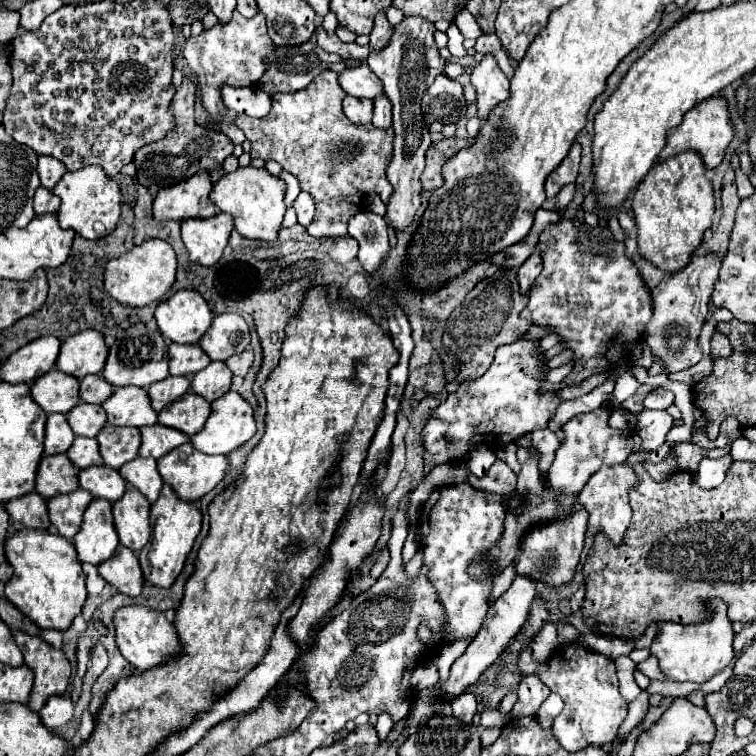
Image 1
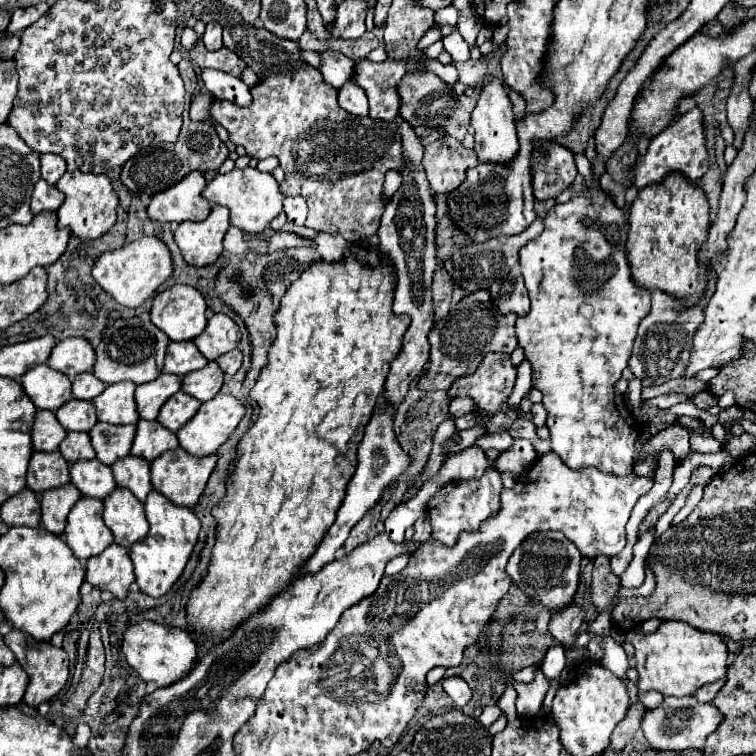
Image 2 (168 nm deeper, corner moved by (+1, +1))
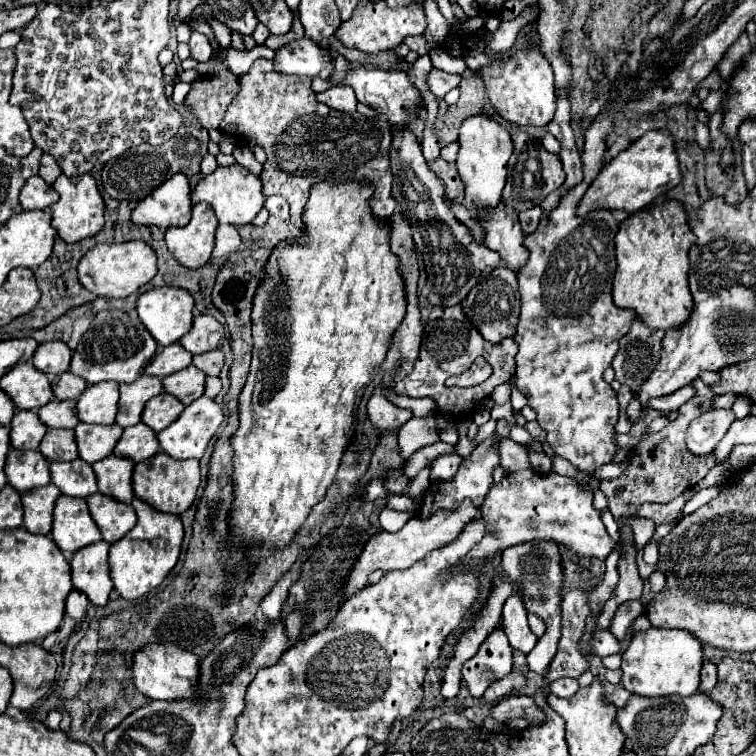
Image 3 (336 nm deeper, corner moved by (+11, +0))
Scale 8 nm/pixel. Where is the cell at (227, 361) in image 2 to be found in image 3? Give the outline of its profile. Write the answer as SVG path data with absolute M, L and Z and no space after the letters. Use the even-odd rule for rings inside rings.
M214 349L214 351L202 353L202 355L194 355L192 363L198 369L202 369L206 375L218 375L224 365L224 353L220 349Z

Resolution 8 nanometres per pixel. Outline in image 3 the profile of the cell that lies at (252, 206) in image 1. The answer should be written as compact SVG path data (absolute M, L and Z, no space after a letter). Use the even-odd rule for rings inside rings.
M230 165L230 167L216 167L214 173L206 175L204 179L198 181L198 185L192 191L192 203L208 203L220 223L230 223L234 227L252 223L252 219L258 215L258 211L264 207L264 193L262 193L262 181L252 175L246 167L242 165Z

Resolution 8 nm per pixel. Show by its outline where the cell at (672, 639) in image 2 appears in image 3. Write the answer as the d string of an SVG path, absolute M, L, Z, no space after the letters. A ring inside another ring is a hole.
M656 629L634 633L628 649L622 653L622 687L642 697L692 695L700 685L702 643L680 629Z

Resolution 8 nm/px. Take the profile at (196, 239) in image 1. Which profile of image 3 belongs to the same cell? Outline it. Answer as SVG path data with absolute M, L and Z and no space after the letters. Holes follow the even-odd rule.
M196 203L186 227L166 229L166 245L184 267L198 269L206 265L212 255L216 227L218 219L212 207L208 207L208 203Z

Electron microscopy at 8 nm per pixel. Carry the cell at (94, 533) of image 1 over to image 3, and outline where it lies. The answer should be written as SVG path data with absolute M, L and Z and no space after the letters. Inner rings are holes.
M60 495L60 499L56 499L52 539L66 555L102 539L96 523L92 523L84 499L72 499L68 495Z

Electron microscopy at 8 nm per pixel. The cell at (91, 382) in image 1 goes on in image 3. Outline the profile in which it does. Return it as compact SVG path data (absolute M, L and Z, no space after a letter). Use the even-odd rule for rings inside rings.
M70 371L58 375L52 383L52 391L58 399L76 399L84 389L86 389L86 381L80 379L78 375L72 375Z

